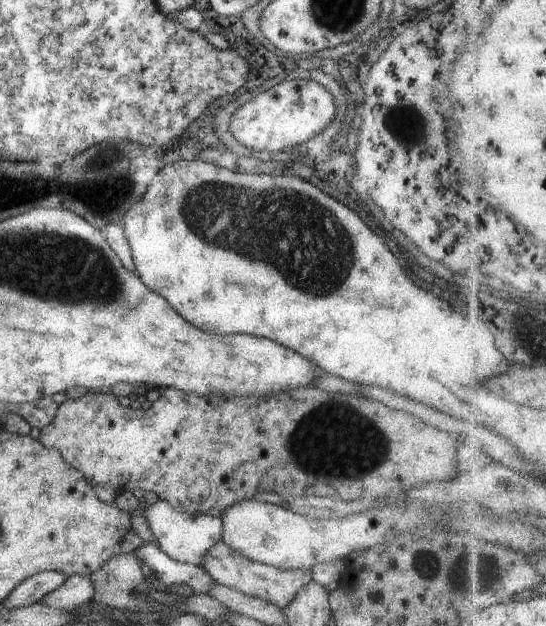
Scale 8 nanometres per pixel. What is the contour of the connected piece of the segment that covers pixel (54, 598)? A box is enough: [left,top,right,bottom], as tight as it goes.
[37,575,93,610]

